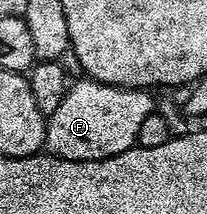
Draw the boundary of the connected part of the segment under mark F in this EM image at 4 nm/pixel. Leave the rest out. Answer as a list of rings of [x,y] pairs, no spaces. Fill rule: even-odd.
[[[90,80],[76,81],[47,123],[46,149],[67,162],[100,162],[136,149],[141,124],[157,110],[151,98],[146,90],[122,90]]]

